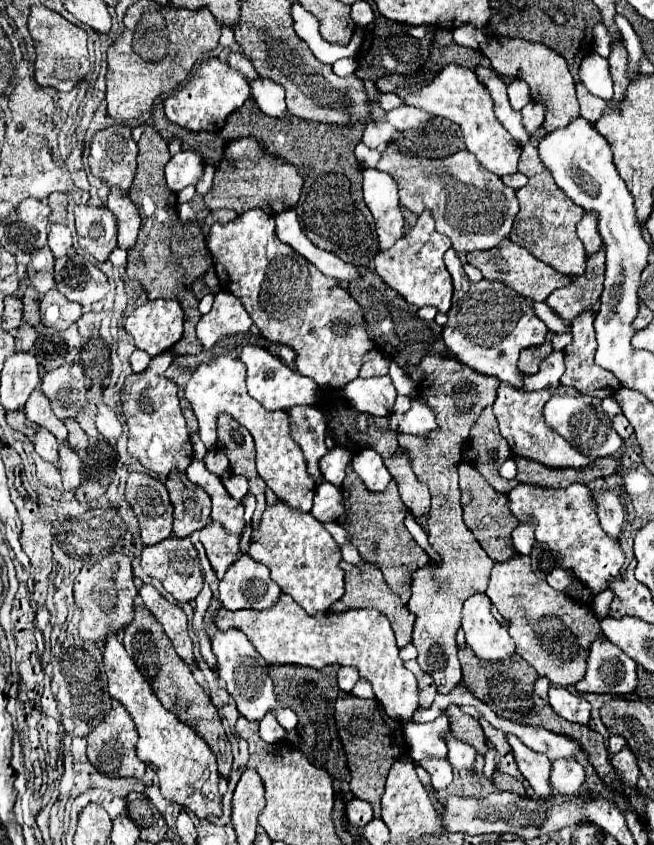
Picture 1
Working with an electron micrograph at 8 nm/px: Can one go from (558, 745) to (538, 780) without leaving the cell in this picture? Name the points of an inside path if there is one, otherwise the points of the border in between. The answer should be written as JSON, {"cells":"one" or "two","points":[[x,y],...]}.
{"cells":"two","points":[[505,733],[514,734],[528,748],[531,748],[534,752],[545,754],[551,761]]}

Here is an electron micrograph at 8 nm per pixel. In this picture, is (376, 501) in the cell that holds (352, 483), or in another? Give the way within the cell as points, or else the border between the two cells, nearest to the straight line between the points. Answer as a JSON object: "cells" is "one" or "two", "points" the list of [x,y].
{"cells":"one","points":[[363,496]]}

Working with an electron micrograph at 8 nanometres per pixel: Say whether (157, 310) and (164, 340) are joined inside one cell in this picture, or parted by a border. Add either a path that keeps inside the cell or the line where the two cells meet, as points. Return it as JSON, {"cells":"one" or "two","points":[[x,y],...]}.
{"cells":"one","points":[[165,324]]}

